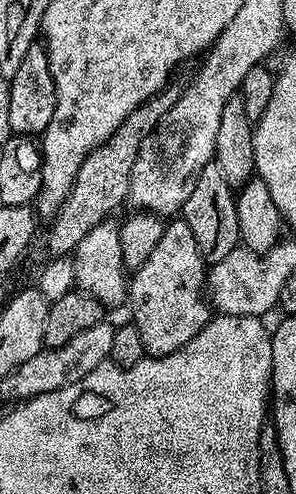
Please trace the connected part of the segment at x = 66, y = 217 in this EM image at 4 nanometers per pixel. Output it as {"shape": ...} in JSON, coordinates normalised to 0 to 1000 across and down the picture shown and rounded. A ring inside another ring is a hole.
{"shape":[[[561,176],[530,194],[490,204],[321,306],[307,306],[274,332],[267,354],[226,403],[209,411],[193,437],[176,441],[166,464],[166,512],[182,520],[213,520],[243,514],[260,502],[267,484],[294,476],[324,455],[338,455],[412,413],[426,413],[443,370],[443,346],[456,338],[456,322],[476,304],[476,281],[486,271],[514,269],[561,237],[605,194],[601,182]]]}

